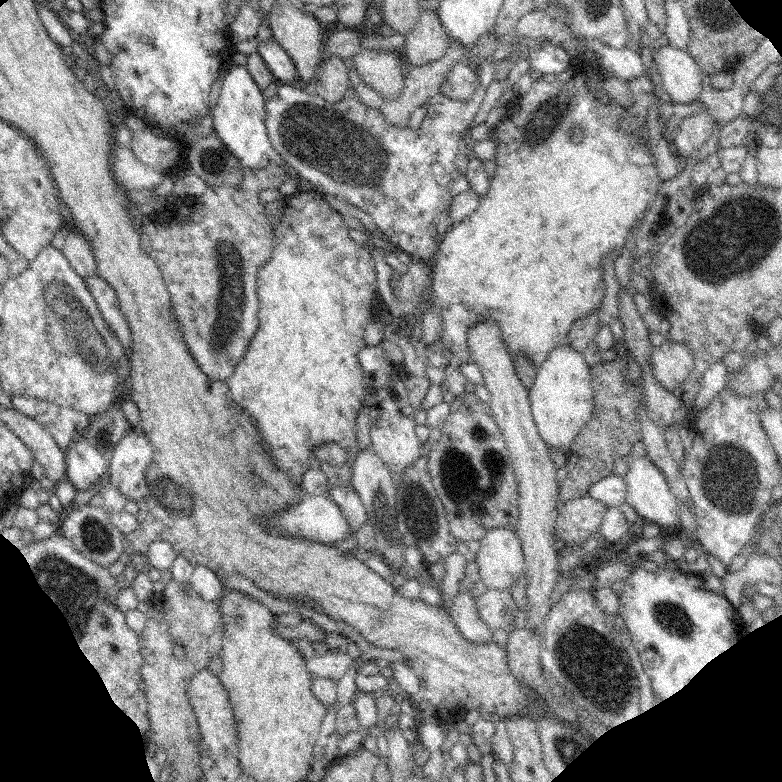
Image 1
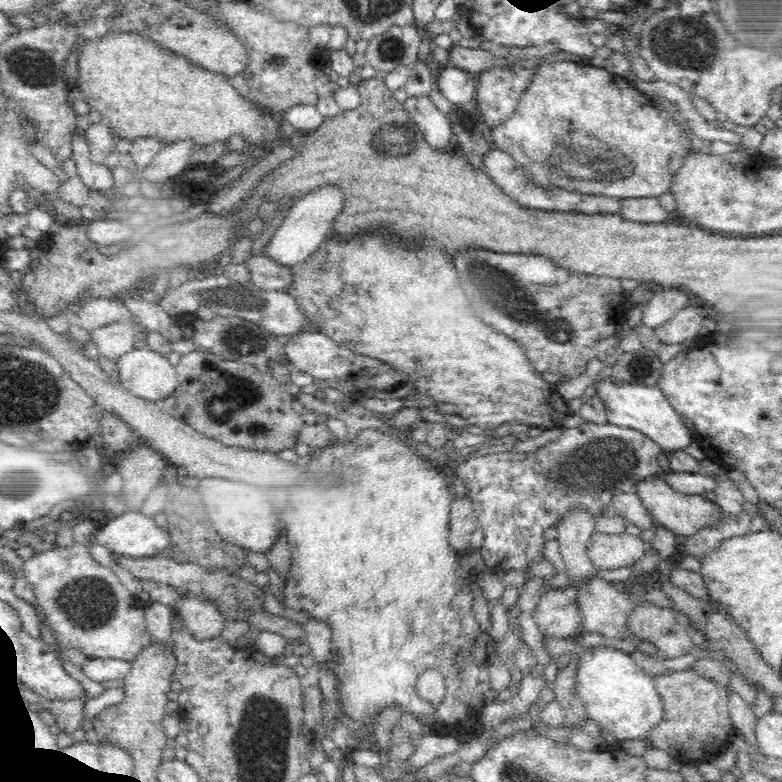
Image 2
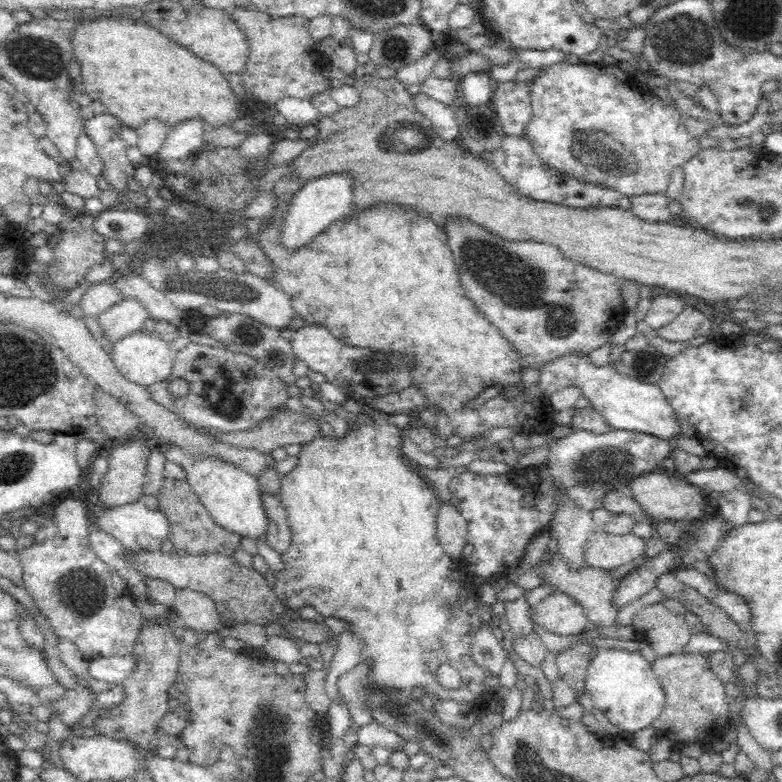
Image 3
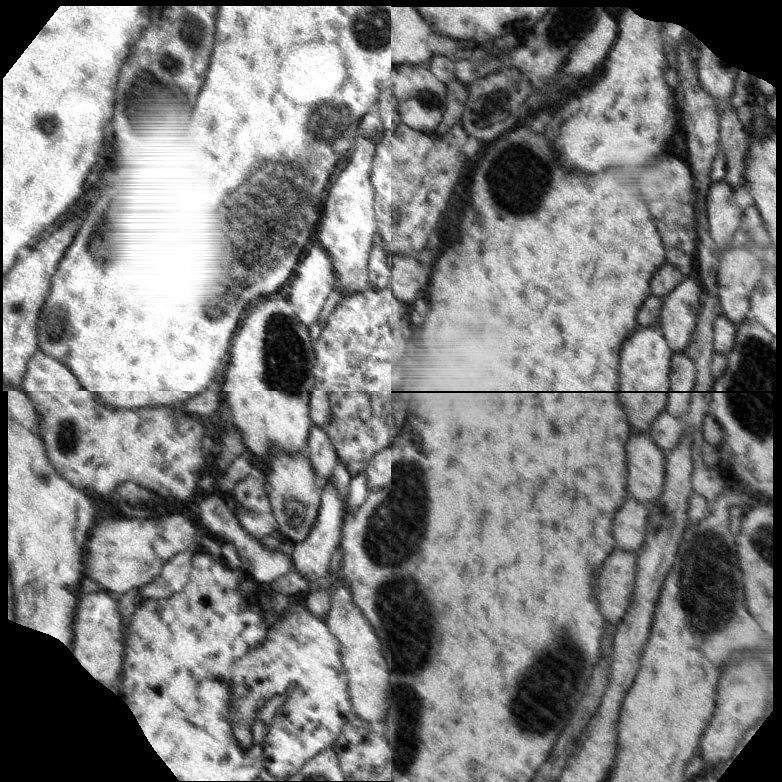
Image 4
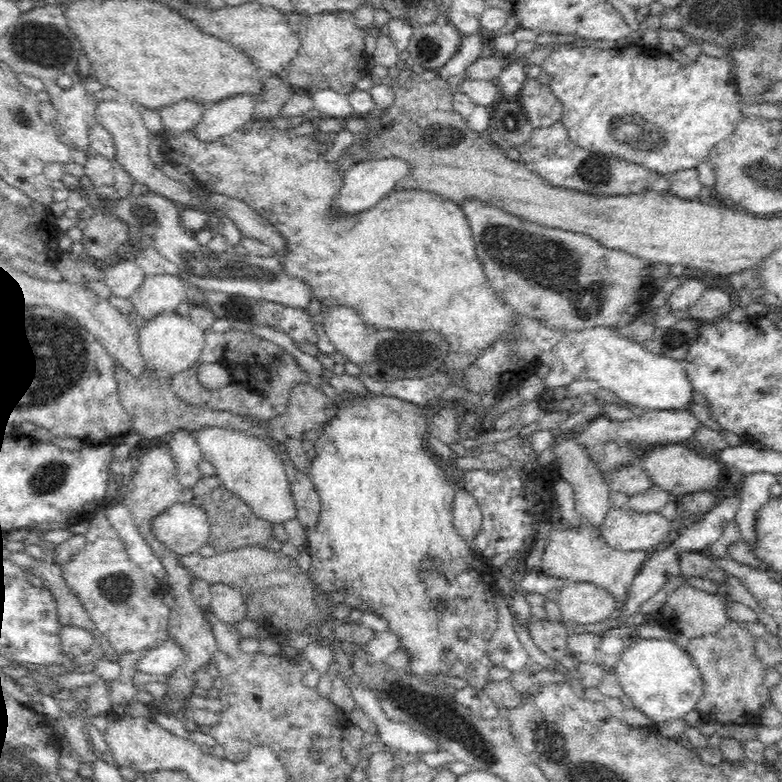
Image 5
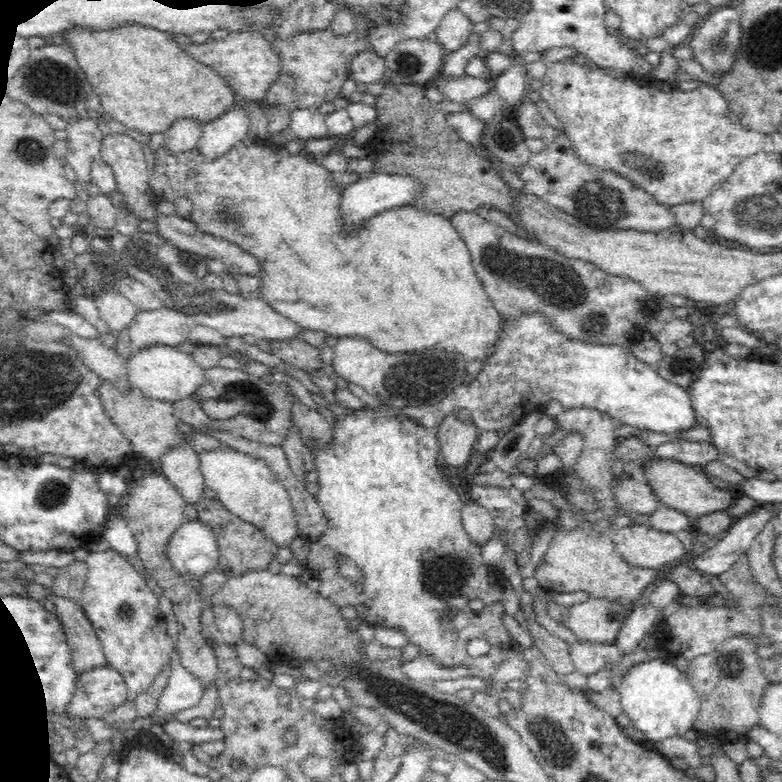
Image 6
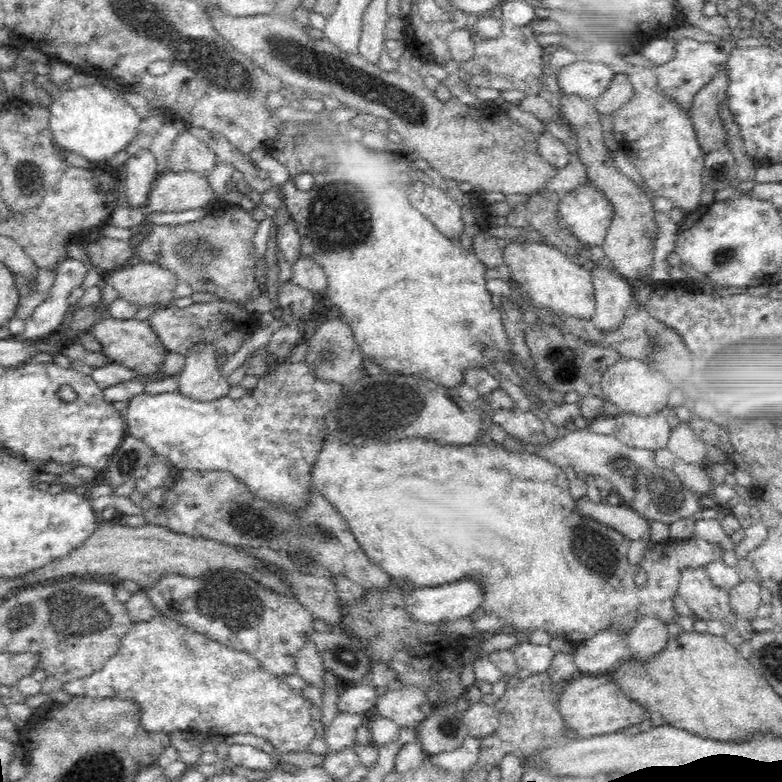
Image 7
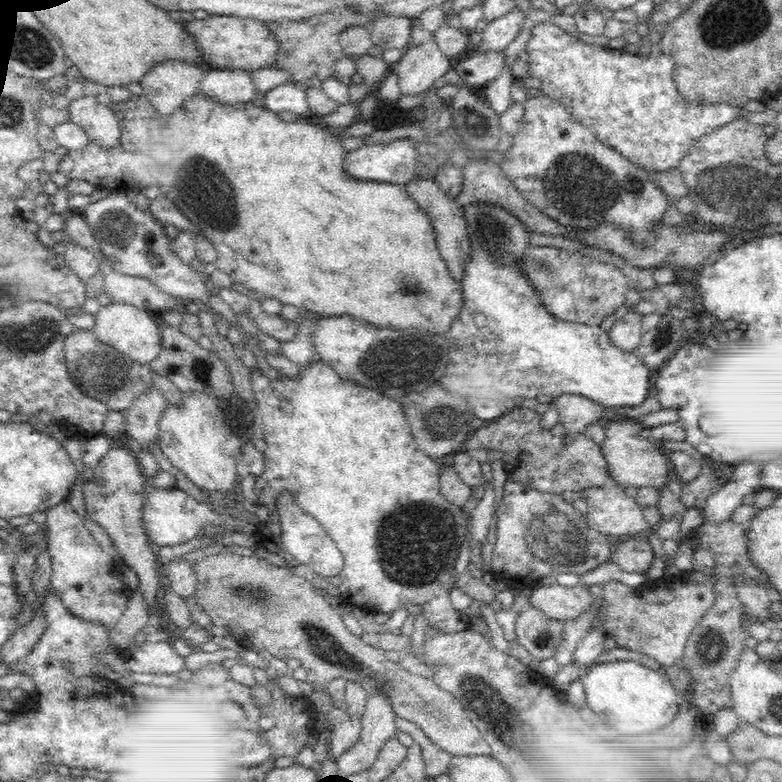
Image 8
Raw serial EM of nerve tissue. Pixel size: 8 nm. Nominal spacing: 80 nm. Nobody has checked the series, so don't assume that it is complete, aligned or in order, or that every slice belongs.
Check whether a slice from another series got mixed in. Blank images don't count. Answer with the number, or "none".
4

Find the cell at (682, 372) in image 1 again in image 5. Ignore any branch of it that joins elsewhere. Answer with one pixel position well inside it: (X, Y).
(230, 607)

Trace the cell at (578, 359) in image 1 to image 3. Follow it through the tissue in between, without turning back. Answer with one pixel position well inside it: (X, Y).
(233, 498)

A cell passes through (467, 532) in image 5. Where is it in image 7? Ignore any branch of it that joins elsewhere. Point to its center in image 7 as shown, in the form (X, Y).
(306, 272)

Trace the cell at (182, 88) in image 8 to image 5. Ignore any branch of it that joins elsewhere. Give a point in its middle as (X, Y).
(180, 119)

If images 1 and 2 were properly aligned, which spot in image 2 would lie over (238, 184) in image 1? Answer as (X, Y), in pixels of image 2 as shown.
(606, 379)

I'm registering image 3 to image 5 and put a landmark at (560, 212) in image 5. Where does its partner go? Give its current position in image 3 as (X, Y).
(532, 223)

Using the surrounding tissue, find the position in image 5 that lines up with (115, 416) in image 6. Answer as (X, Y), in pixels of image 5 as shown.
(122, 387)

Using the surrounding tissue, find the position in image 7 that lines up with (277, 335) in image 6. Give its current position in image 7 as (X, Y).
(542, 435)

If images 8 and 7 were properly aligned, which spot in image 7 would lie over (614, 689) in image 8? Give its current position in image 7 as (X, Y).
(108, 123)

